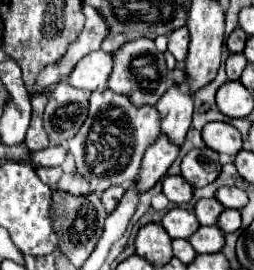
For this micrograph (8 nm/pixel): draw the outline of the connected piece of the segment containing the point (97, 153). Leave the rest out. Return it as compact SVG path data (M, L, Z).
M113 90L93 92L89 98L89 116L79 134L69 140L69 152L77 162L77 170L89 180L91 190L103 192L115 184L129 184L137 178L145 150L155 142L161 132L161 114L155 106L137 108L129 96L115 94Z

